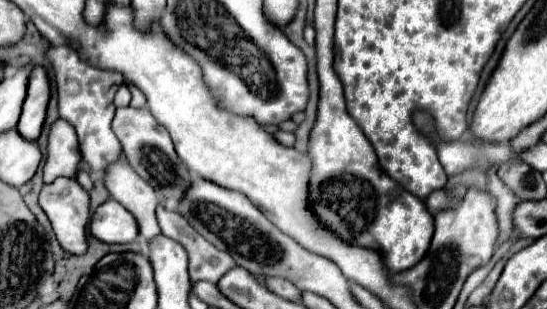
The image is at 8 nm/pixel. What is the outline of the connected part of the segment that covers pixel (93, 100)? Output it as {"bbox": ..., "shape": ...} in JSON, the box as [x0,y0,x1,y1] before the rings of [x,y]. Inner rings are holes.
{"bbox":[48,47,122,177],"shape":[[[52,47],[48,51],[48,59],[52,63],[56,85],[58,85],[60,117],[76,129],[82,157],[92,167],[94,177],[102,177],[104,169],[112,161],[116,161],[122,153],[120,141],[110,129],[110,123],[116,111],[114,95],[122,85],[122,77],[118,77],[118,73],[114,71],[102,71],[102,69],[94,69],[92,65],[86,65],[78,57],[78,53],[72,51],[70,47]]]}

